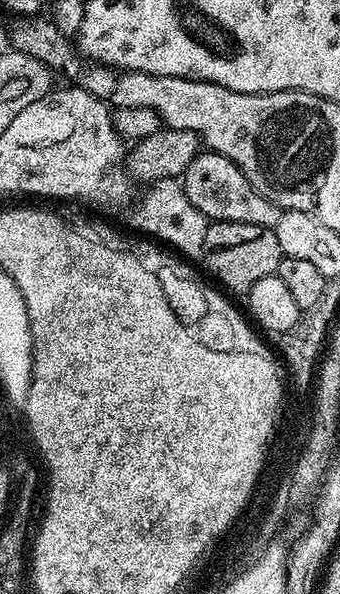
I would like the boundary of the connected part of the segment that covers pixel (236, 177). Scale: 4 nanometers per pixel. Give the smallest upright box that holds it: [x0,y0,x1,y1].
[181,152,279,227]

